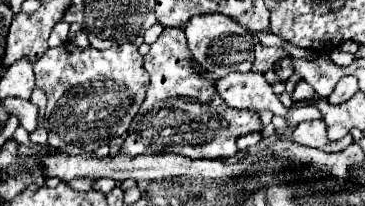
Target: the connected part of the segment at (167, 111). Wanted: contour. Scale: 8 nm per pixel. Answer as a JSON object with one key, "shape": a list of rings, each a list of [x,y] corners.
{"shape":[[[164,29],[150,45],[144,65],[150,73],[150,87],[142,111],[132,119],[126,139],[120,147],[124,155],[164,155],[178,153],[190,159],[234,157],[236,137],[248,131],[260,131],[260,121],[254,111],[238,111],[226,107],[212,83],[200,79],[188,59],[190,51],[182,29]]]}

